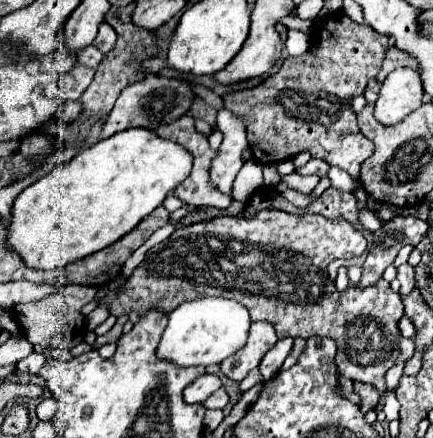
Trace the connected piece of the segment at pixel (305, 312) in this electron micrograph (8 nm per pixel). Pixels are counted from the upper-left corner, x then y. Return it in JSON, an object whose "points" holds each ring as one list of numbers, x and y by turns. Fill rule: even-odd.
{"points":[[262,209,250,217,244,213,220,215,210,221,180,227,166,241,154,245,146,253,146,259,134,269,134,273,126,281,122,277,118,277,116,281,110,281,106,285,108,295,102,303,110,307,110,313,114,317,120,317,120,315,128,315,130,311,144,315,150,309,160,309,164,313,170,313,180,303,192,301,196,297,236,299,250,311,252,321,272,323,278,339,284,339,284,337,308,339,312,335,324,335,334,339,338,345,338,353,336,353,338,375,372,385,382,399,384,397,382,377,398,357,398,349,396,349,400,339,398,321,404,315,402,297,400,293,392,291,390,283,384,279,368,289,348,287,344,293,336,289,336,285,328,279,328,273,326,273,324,249,350,249,352,247,350,241,358,241,358,233,354,239,354,233,350,235,350,231,342,231,342,227,336,227,336,225,350,225,350,223,342,219,326,219,322,215,312,215,312,213,298,217,278,209],[120,283,124,283,124,289,120,295,116,295,116,289]]}

